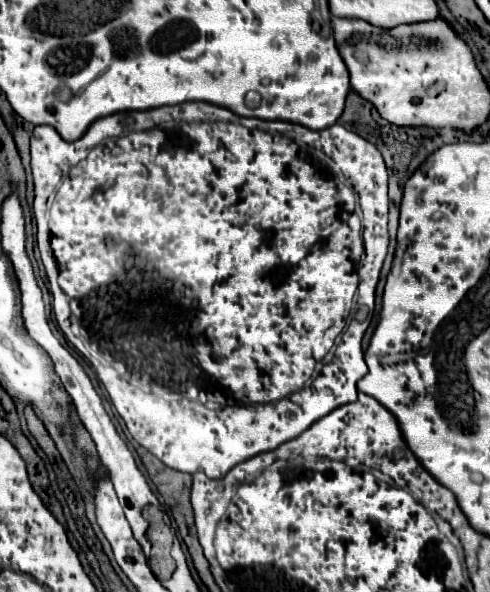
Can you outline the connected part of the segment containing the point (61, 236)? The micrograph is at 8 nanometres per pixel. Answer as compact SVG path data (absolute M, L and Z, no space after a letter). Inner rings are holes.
M188 102L188 120L204 120L204 124L188 124L188 128L184 128L184 132L176 132L176 136L168 136L164 128L144 128L144 132L128 132L128 136L116 136L116 140L114 138L100 140L96 148L88 146L88 132L76 142L66 142L50 126L36 126L30 138L30 156L32 156L30 166L34 178L32 208L37 225L36 234L40 242L46 240L50 242L58 270L56 280L52 280L54 282L52 294L56 294L54 306L58 306L54 308L56 322L64 332L66 340L94 366L100 382L108 390L110 400L118 410L118 414L122 416L122 420L126 422L126 428L132 434L132 438L148 452L152 452L158 460L162 460L168 468L188 474L204 472L208 478L224 478L236 464L260 452L278 448L280 444L300 436L316 420L324 418L338 406L356 402L358 396L356 382L368 372L360 342L371 319L366 318L360 322L352 316L350 320L350 310L354 308L352 301L356 300L358 304L368 306L370 314L374 311L375 289L389 247L388 228L386 228L390 204L388 172L378 148L366 142L364 138L356 136L354 132L348 132L340 124L316 132L318 134L316 146L322 148L320 152L318 148L310 148L308 144L296 144L292 139L294 124L285 121L240 118L232 112L228 112L228 116L204 116L204 102ZM296 158L300 160L300 166L290 164ZM276 208L280 208L280 216L284 216L286 228L288 220L296 224L296 234L282 228L278 218L276 224L270 222L270 216L276 216ZM138 304L162 304L162 306L158 306L158 310L154 312L156 316L154 314L138 316ZM100 314L106 314L108 320L108 326L104 328L100 328ZM154 318L162 318L160 320L162 324L170 324L168 328L172 328L172 332L180 332L182 336L164 334L168 328L160 328L160 324L156 324ZM338 334L340 344L334 352L334 358L328 364L324 364L322 372L314 378L312 386L304 386L310 380L316 362L320 362L334 346Z

